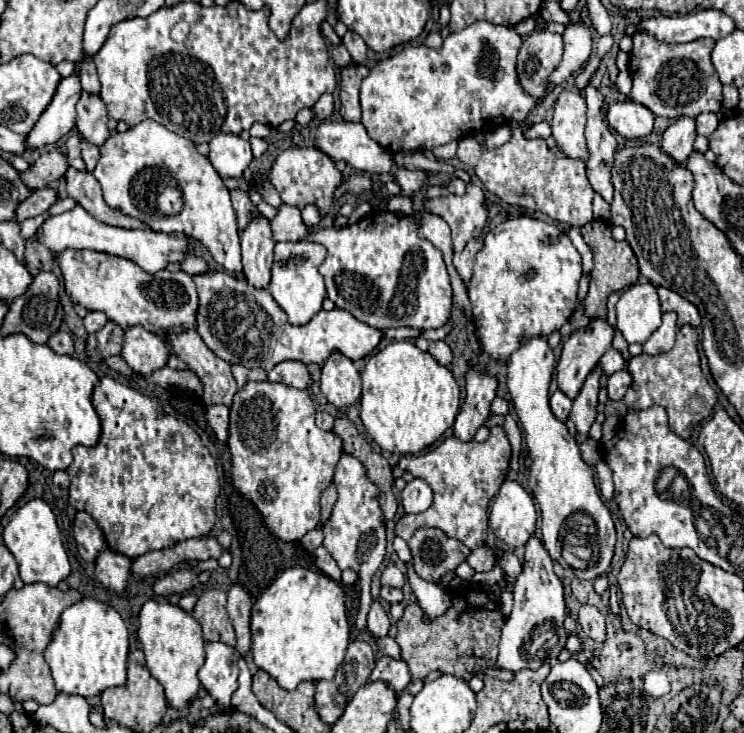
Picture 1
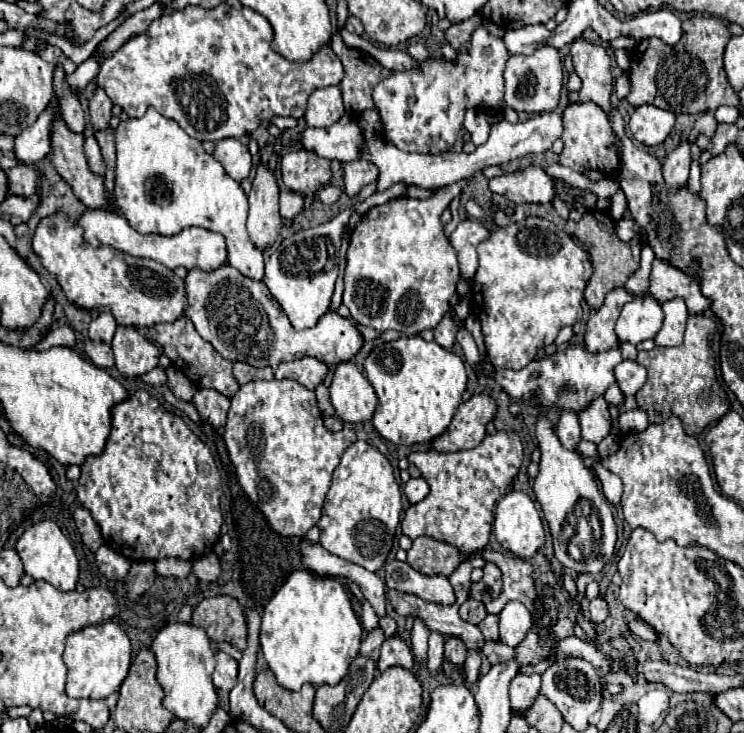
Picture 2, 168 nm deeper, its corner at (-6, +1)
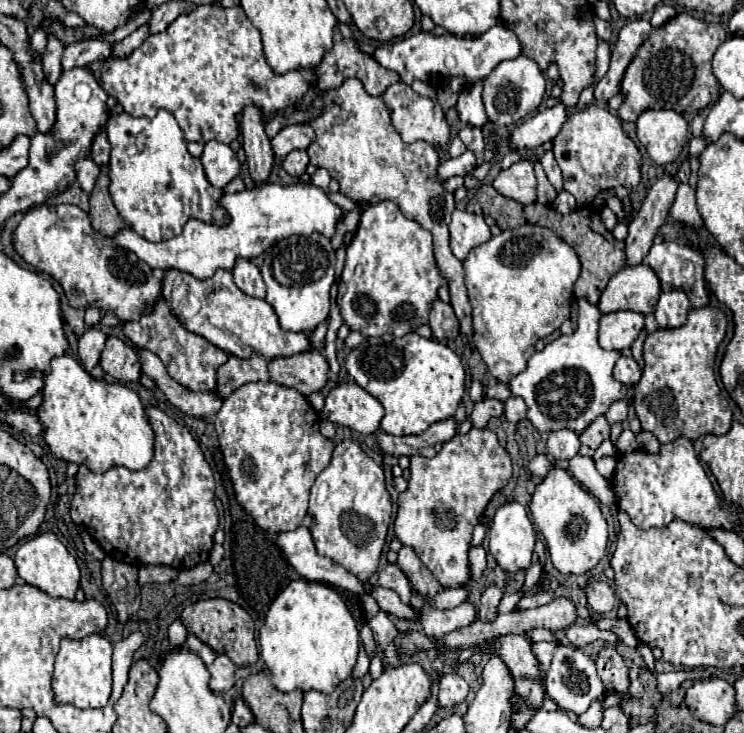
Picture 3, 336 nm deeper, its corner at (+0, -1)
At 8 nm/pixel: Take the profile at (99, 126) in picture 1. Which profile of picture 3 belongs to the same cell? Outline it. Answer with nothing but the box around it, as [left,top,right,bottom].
[89,166,127,238]

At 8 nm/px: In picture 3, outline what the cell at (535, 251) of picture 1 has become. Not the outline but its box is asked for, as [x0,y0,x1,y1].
[463,226,579,382]

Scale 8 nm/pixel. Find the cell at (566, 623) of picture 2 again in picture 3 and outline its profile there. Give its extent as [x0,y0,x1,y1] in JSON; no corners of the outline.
[525,628,555,642]

